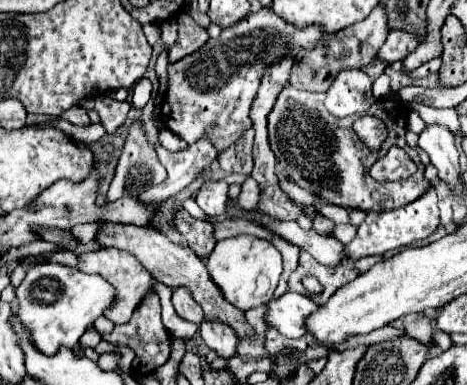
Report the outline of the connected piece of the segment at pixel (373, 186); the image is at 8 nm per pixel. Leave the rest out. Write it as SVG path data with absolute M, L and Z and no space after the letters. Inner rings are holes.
M287 85L281 91L281 95L269 115L271 149L277 157L277 163L281 165L285 175L291 177L293 183L297 183L305 191L321 197L327 203L333 203L333 205L339 205L345 209L359 209L365 213L399 209L399 207L419 199L427 191L429 181L423 177L425 165L421 163L417 151L407 147L407 143L405 143L407 113L405 113L405 107L401 105L401 101L381 99L375 103L375 107L371 107L371 111L367 111L367 115L377 115L389 127L389 137L383 141L381 147L387 149L389 145L399 145L409 153L409 157L417 165L415 175L407 180L397 181L397 183L387 183L387 181L381 183L369 175L369 169L375 163L375 155L381 155L383 151L381 149L369 151L367 147L363 147L361 139L353 131L353 123L361 115L351 115L351 117L343 117L343 119L333 117L327 111L327 107L323 105L323 101L325 101L325 93L297 91L297 89L291 89L291 85Z

